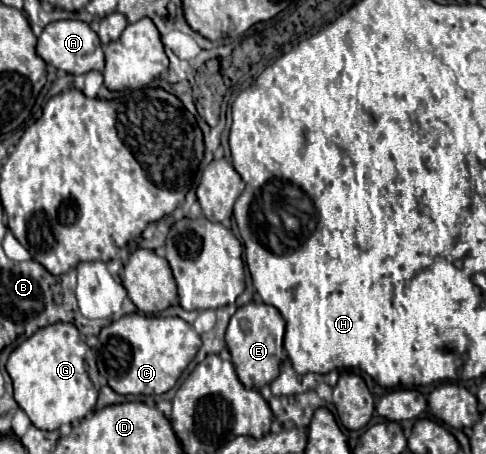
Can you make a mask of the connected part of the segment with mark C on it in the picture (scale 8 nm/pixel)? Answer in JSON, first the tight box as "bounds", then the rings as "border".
{"bounds":[98,314,202,394],"border":[[[126,314],[104,326],[98,334],[98,372],[118,394],[164,394],[176,386],[180,374],[200,350],[202,340],[182,318]]]}

